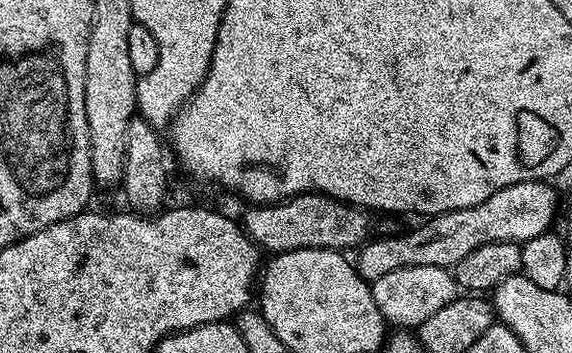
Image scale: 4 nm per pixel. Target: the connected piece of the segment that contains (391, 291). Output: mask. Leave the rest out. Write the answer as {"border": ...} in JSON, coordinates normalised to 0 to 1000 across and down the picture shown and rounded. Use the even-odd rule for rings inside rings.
{"border":[[[719,751],[712,762],[689,762],[685,773],[650,793],[656,864],[663,864],[663,887],[675,918],[694,932],[727,932],[747,898],[767,887],[774,864],[801,844],[802,816],[792,790],[792,771],[781,756],[760,751]]]}

